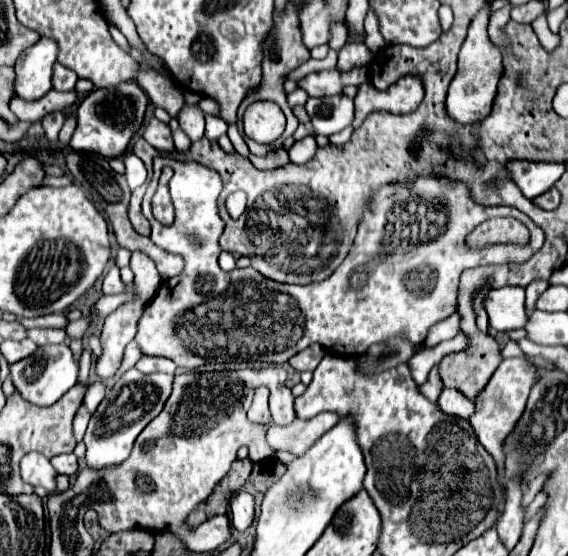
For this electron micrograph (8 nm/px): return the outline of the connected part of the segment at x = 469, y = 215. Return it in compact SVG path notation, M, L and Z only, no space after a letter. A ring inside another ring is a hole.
M155 157L153 159L155 175L147 187L147 193L143 197L143 215L151 223L151 241L169 251L179 253L185 259L185 269L181 275L167 279L161 283L157 295L153 301L147 303L139 325L137 325L137 345L143 353L143 357L137 361L137 369L141 373L155 373L165 371L173 373L179 365L183 369L197 369L207 363L243 363L243 361L265 361L265 363L287 363L295 353L303 351L311 343L319 343L327 347L329 351L341 351L347 357L361 357L373 343L389 341L393 337L407 337L411 343L423 343L427 337L427 331L453 315L457 311L457 287L459 287L459 275L467 267L481 267L481 265L507 265L511 261L527 261L531 259L537 249L543 245L545 233L525 215L519 213L513 207L485 207L473 201L469 189L465 183L453 183L449 177L435 177L435 199L439 205L425 205L425 211L415 201L399 203L393 195L389 195L387 189L379 189L371 193L367 201L367 209L363 211L355 241L351 251L347 253L345 261L333 271L331 277L325 281L309 283L303 287L295 285L283 285L271 279L265 279L259 275L253 267L247 269L233 269L231 273L225 273L217 265L217 257L221 253L219 237L225 229L223 219L219 217L217 199L223 189L223 181L219 173L215 173L207 165L199 165L195 161L177 161L173 157ZM169 165L175 169L175 175L169 181L171 199L175 205L175 221L171 227L161 225L151 215L151 195L157 189L157 173L161 173L161 167ZM493 217L513 217L517 221L523 221L523 225L531 233L531 241L525 247L515 245L495 245L485 249L467 249L465 237L483 221Z

